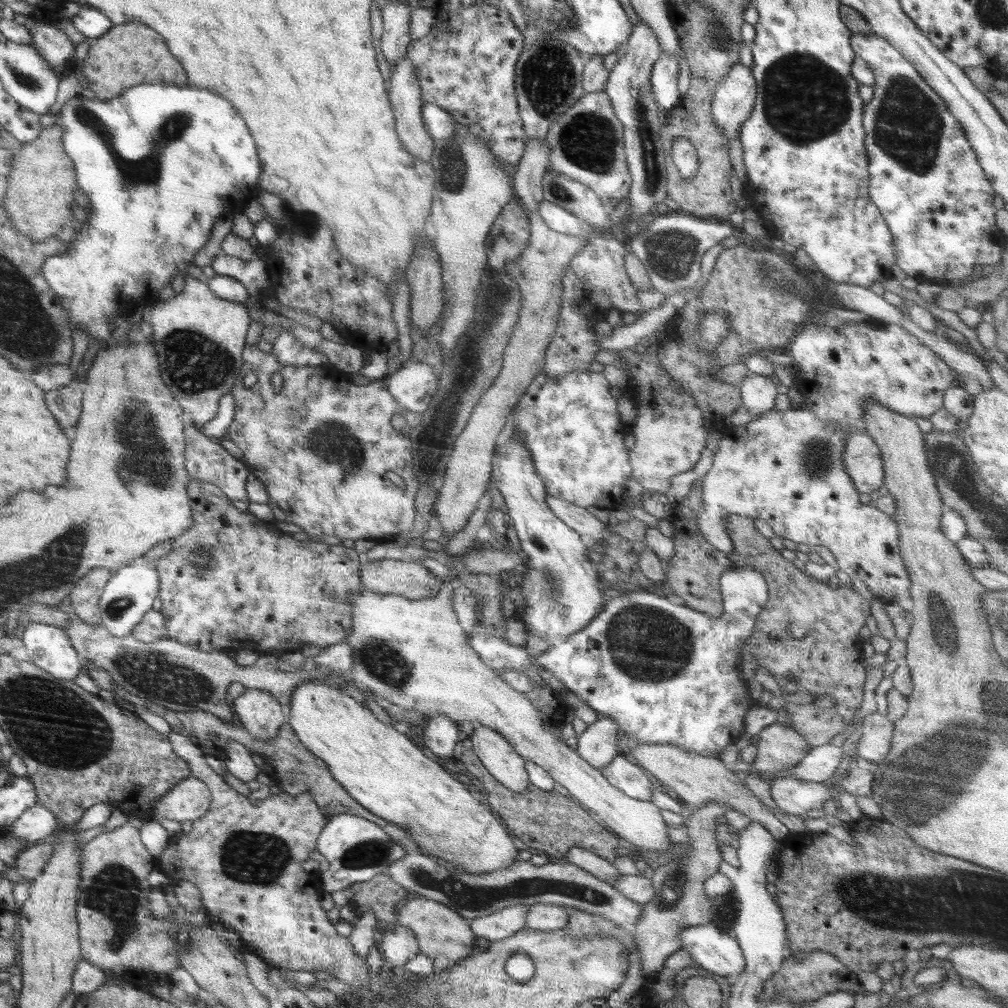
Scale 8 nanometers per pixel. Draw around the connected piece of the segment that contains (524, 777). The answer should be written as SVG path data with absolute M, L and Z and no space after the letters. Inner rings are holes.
M476 724L470 740L480 762L499 783L518 794L526 791L530 783L526 760L506 737L486 725Z

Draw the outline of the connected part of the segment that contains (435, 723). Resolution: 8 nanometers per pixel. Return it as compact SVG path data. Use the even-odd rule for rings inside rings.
M440 713L427 717L424 744L441 758L452 757L458 742L458 722Z

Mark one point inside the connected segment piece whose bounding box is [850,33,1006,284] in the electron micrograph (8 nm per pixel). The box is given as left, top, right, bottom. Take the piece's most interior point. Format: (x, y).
(924, 177)

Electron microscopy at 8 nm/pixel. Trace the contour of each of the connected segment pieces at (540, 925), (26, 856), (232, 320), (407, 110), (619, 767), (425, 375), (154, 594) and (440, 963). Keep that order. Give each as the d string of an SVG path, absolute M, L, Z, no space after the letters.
M536 903L526 912L524 928L551 931L568 924L568 908L555 904Z
M44 839L25 846L16 857L16 872L29 884L43 874L48 859L52 858L52 851L54 842L49 844Z
M191 275L184 278L185 285L181 293L172 300L156 304L152 310L144 312L144 322L154 328L154 346L160 358L160 376L164 384L172 391L174 398L180 403L189 423L204 426L218 416L219 403L224 394L231 392L232 387L243 364L243 350L247 345L247 334L251 319L248 310L240 302L230 302L218 298L208 287L205 280L198 280Z
M406 54L404 59L400 59L399 62L396 62L391 67L390 74L390 82L388 82L388 96L389 102L393 111L393 116L395 118L395 129L400 141L402 141L402 147L406 149L406 151L410 151L412 155L416 155L416 157L420 157L420 159L424 159L424 161L430 162L430 155L432 155L432 149L434 148L435 140L430 137L426 127L424 126L424 121L422 120L422 108L425 102L422 99L422 93L420 93L420 82L417 80L415 76L415 67L410 59L406 58Z
M622 752L599 771L612 786L635 800L649 802L653 799L654 788L666 790L654 780L646 769Z
M409 361L387 376L394 400L408 410L422 414L430 406L438 388L438 371L431 365Z
M136 558L131 564L120 568L112 575L102 598L99 600L99 609L102 613L101 623L114 636L130 635L132 629L142 620L144 614L152 609L154 600L159 598L160 575L156 561L146 558Z
M420 896L404 904L404 908L399 906L397 912L397 922L400 926L412 929L416 939L418 939L418 948L422 954L428 956L433 963L433 972L444 972L452 968L458 960L462 960L475 953L476 936L472 932L469 921L438 901Z

